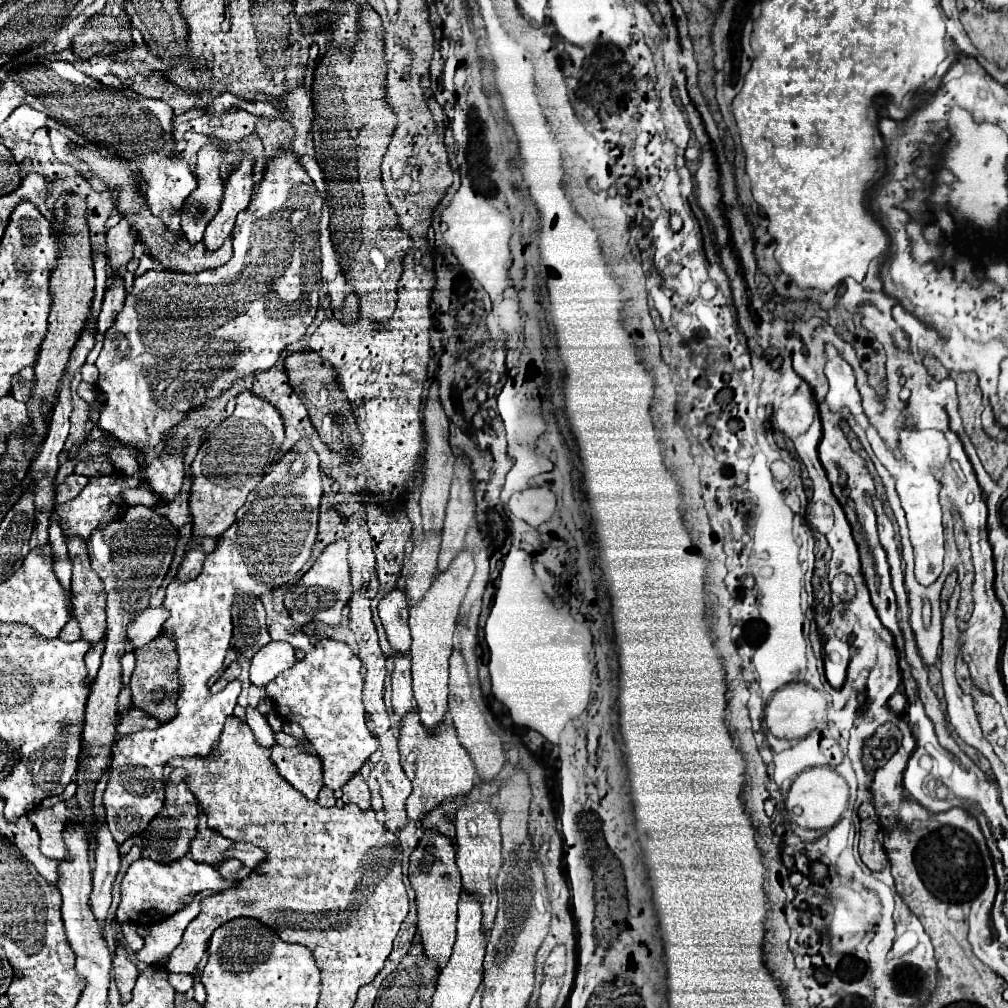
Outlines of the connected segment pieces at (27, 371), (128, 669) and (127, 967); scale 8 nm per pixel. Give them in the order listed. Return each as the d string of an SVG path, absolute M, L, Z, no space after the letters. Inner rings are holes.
M23 368L15 378L13 378L13 390L11 394L13 396L19 396L19 388L25 390L25 388L31 388L33 386L33 368Z
M127 650L121 656L121 666L123 666L123 684L129 684L129 678L131 678L131 672L133 672L133 656L131 656L131 650Z
M117 944L117 948L115 948L113 970L115 970L115 982L117 982L117 988L119 988L121 1000L123 1000L123 1002L129 1002L129 1000L131 1000L131 994L133 994L135 980L137 980L137 976L139 976L139 970L137 970L135 964L129 960L127 950L125 950L123 946L119 946L119 944Z

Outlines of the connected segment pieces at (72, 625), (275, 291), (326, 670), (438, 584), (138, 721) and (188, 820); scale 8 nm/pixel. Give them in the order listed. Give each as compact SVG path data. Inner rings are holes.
M68 601L67 604L71 617L66 626L59 633L59 637L81 637L81 630L73 613L73 604L71 601Z
M281 150L281 154L273 158L273 164L263 174L259 192L253 194L249 208L237 216L233 230L233 258L225 266L197 274L151 270L135 278L123 310L119 312L113 328L109 328L105 334L105 346L95 364L99 368L97 388L107 394L107 402L101 410L97 426L115 440L139 450L145 460L141 468L145 470L139 470L135 476L111 474L89 478L87 486L73 500L55 506L55 514L59 516L61 530L67 538L77 536L87 542L93 530L105 528L109 522L117 520L109 518L109 510L125 514L129 510L129 504L123 498L125 488L139 488L147 484L145 488L155 496L155 506L173 500L181 490L185 466L183 454L165 450L165 440L169 438L171 428L179 426L185 414L191 410L197 410L205 406L207 400L221 396L235 384L235 380L269 370L285 346L305 336L305 330L315 320L321 290L317 228L321 206L323 200L315 182L291 152Z
M273 624L269 634L271 640L285 640L293 648L305 650L305 658L293 664L289 670L283 670L267 686L267 692L273 700L277 700L277 714L283 718L283 722L297 722L303 728L307 740L323 762L325 786L339 790L361 770L371 754L379 750L377 740L365 724L365 710L361 700L361 660L347 644L333 638L323 638L321 644L313 646L309 636L301 630L291 634L279 624Z
M463 550L461 556L453 558L453 564L445 572L435 574L433 584L429 592L423 596L421 602L411 606L409 612L409 628L413 636L413 644L409 650L411 656L411 672L413 672L413 692L417 698L417 708L421 722L433 730L445 716L447 716L447 678L449 678L449 656L453 650L453 632L455 632L455 622L459 614L461 600L467 592L467 586L473 576L473 556Z
M125 710L119 714L119 722L117 722L117 732L119 734L133 734L133 732L139 732L143 728L149 728L149 726L161 726L161 722L157 722L153 716L145 714L143 710Z
M175 770L171 772L169 784L165 788L165 806L161 810L161 814L147 826L147 830L143 834L139 834L141 838L141 850L143 850L143 858L153 858L153 860L161 860L161 862L171 862L177 860L181 856L185 856L189 852L189 844L197 832L197 800L195 796L187 790L187 772L185 770Z

